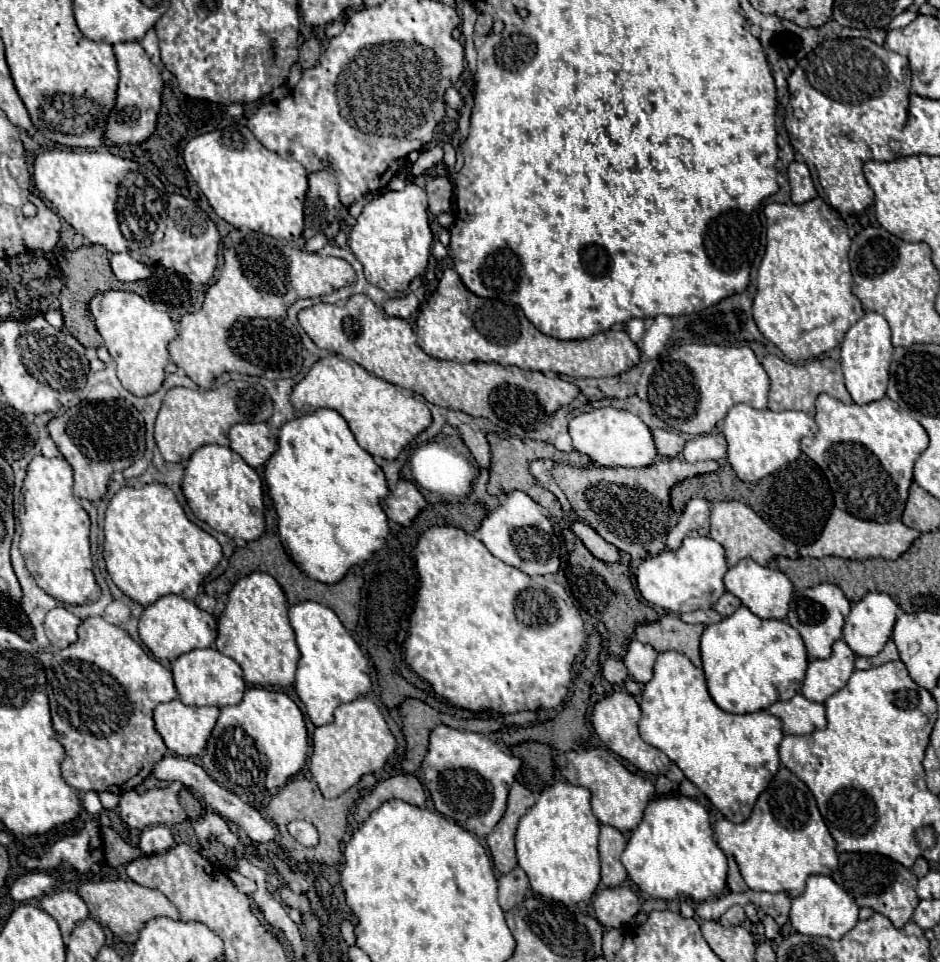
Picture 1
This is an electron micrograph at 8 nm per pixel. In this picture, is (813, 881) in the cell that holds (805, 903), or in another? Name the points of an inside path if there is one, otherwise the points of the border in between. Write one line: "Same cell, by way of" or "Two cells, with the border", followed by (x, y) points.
Same cell, by way of (811, 893)

